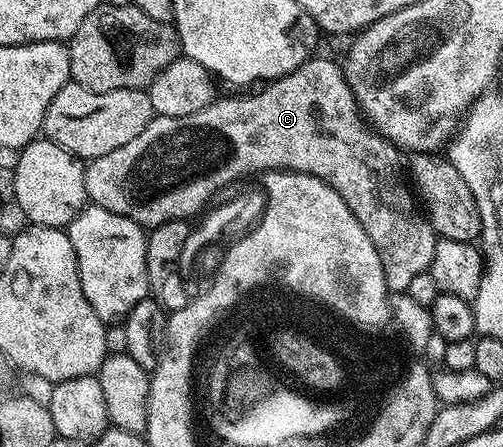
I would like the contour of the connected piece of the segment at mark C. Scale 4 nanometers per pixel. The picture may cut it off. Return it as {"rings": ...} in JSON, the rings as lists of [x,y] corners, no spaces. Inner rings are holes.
{"rings":[[[315,55],[296,67],[296,71],[269,82],[267,90],[260,95],[246,93],[242,97],[226,97],[223,101],[215,99],[204,111],[187,117],[155,115],[132,143],[124,143],[124,147],[116,147],[116,151],[95,157],[86,165],[86,196],[89,204],[124,215],[152,230],[165,221],[190,221],[199,212],[198,217],[221,189],[228,188],[241,177],[250,177],[253,173],[265,175],[271,171],[307,173],[332,186],[336,195],[348,203],[352,215],[356,215],[360,227],[364,227],[380,255],[387,289],[391,293],[404,293],[412,278],[429,270],[439,238],[408,184],[401,156],[398,146],[366,124],[346,82],[343,66]]]}

